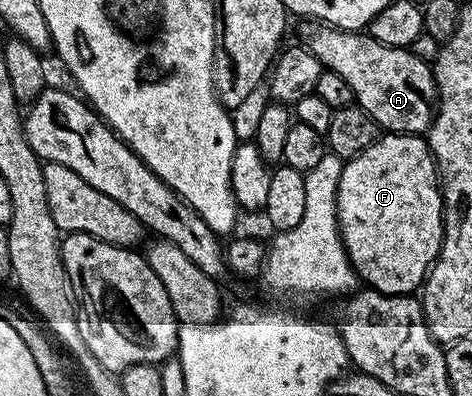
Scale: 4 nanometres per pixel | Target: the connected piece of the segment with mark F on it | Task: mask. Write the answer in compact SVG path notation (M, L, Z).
M388 132L377 138L376 142L370 144L370 148L366 148L361 154L347 159L344 162L344 171L336 185L336 225L343 253L350 263L351 269L353 271L357 270L368 281L365 283L371 289L381 290L384 294L411 295L423 283L429 266L436 261L436 256L440 253L440 240L444 236L444 202L440 199L440 184L436 172L436 161L432 158L432 151L429 150L427 141L423 137L414 134Z

